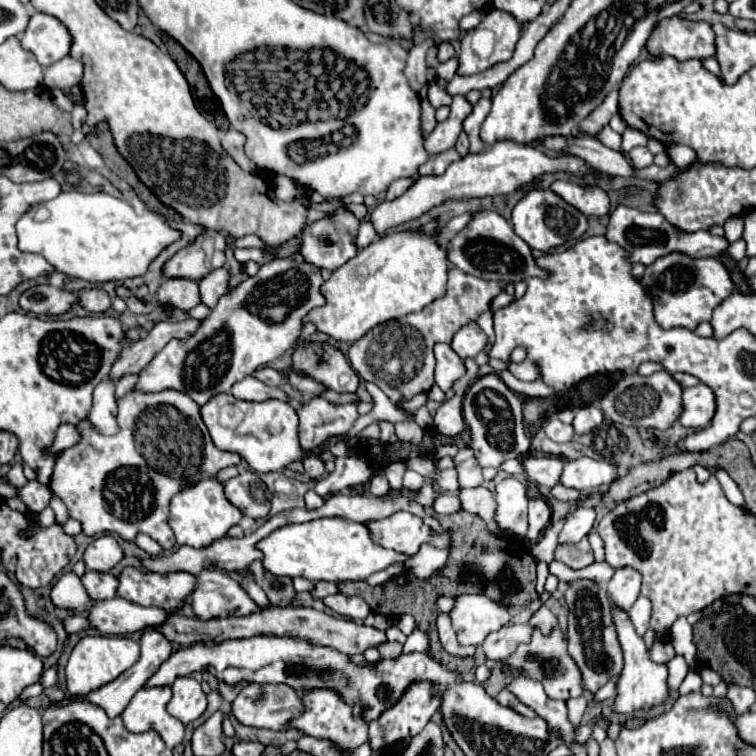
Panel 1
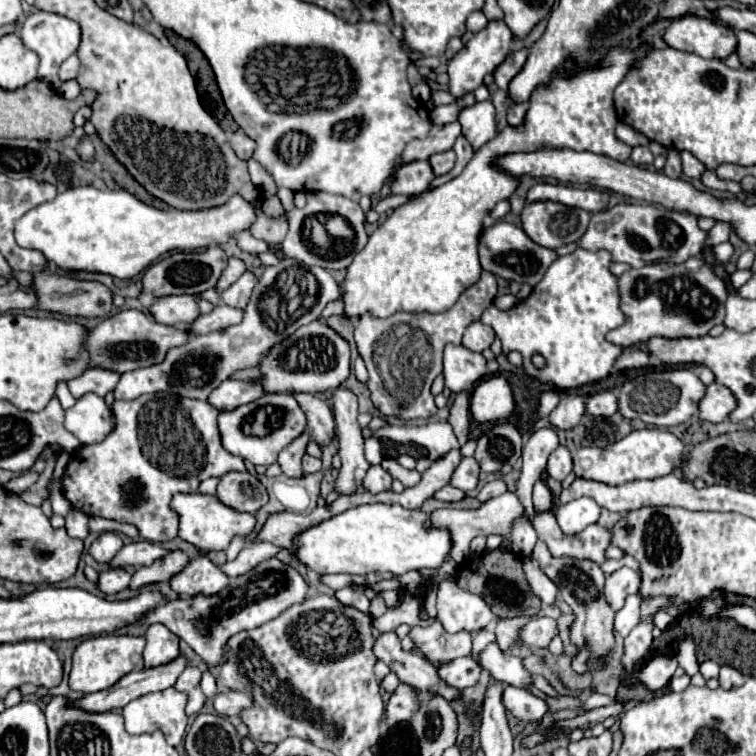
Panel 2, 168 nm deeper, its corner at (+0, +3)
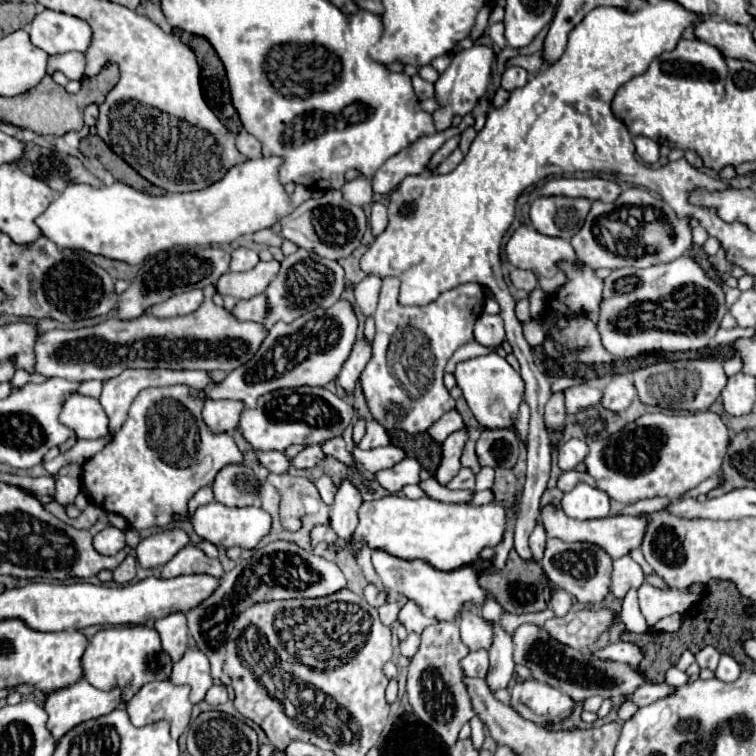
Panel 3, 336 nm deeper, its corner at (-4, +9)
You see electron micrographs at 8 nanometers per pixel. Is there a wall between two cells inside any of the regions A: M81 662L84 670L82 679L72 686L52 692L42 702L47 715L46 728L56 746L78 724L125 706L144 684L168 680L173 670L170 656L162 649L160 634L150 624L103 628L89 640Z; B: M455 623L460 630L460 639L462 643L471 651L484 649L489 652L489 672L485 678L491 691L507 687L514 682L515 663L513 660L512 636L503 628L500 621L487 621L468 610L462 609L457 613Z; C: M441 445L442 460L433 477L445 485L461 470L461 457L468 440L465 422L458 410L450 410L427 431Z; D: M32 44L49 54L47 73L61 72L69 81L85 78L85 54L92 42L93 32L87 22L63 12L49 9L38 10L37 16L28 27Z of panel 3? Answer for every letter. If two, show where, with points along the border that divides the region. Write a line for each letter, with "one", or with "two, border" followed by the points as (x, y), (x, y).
A: two, border (83, 678), (100, 689), (111, 690), (114, 687), (117, 688), (122, 705)
B: two, border (489, 621), (488, 625), (492, 629), (492, 636), (488, 650)
C: two, border (464, 429), (456, 429), (440, 444)
D: two, border (84, 54), (79, 51), (70, 50), (49, 55)

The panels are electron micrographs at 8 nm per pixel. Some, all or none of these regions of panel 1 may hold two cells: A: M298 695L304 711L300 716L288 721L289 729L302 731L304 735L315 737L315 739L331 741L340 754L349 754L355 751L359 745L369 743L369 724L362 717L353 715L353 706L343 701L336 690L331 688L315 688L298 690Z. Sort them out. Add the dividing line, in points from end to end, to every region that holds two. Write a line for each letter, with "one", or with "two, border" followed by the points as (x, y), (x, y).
A: one

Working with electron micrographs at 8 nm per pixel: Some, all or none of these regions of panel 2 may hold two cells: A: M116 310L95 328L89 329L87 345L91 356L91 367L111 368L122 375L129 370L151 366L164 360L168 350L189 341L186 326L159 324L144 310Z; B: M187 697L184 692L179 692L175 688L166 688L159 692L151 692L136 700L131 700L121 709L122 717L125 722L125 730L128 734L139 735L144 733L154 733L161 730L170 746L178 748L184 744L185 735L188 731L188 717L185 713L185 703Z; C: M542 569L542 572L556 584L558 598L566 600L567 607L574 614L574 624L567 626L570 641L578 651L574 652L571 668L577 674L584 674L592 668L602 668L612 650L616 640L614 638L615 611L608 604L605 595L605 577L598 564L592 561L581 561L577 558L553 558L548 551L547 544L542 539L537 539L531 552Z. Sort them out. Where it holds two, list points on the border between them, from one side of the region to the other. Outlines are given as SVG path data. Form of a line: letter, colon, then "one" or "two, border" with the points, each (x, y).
A: one
B: one
C: one

